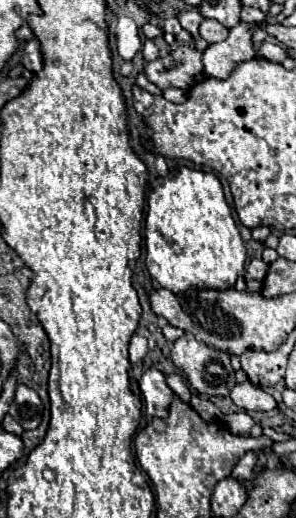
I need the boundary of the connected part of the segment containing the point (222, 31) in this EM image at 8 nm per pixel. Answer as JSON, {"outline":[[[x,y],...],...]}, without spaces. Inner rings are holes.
{"outline":[[[203,19],[201,27],[199,27],[199,33],[201,33],[201,37],[203,37],[207,43],[217,43],[217,41],[227,39],[229,29],[227,29],[227,27],[223,27],[219,21]]]}

